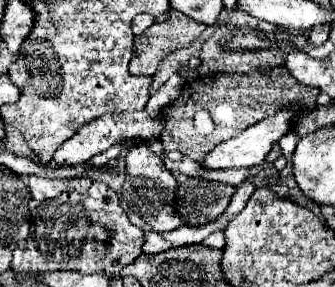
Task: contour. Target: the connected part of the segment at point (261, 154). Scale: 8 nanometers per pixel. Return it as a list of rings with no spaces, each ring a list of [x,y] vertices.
[[[292,103],[288,107],[284,107],[280,113],[266,117],[264,121],[258,121],[258,125],[248,127],[246,131],[242,131],[238,137],[232,137],[224,143],[220,143],[218,147],[214,147],[208,157],[202,161],[206,167],[210,169],[230,169],[230,167],[252,167],[252,165],[260,165],[264,163],[266,155],[270,153],[270,149],[280,141],[280,137],[284,137],[286,133],[290,133],[292,129],[292,121],[296,117],[296,113],[300,111],[302,103]]]

